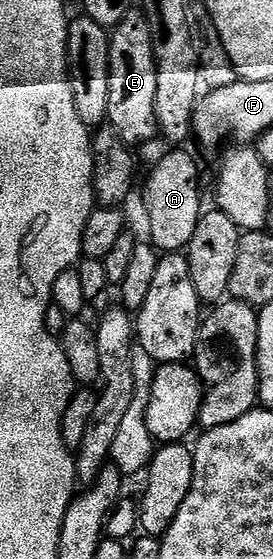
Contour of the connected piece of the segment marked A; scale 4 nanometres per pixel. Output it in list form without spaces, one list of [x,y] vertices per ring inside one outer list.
[[[167,149],[164,156],[150,168],[151,176],[143,187],[143,203],[147,206],[149,242],[160,253],[186,252],[197,221],[203,216],[205,204],[199,192],[199,163],[187,149]]]

